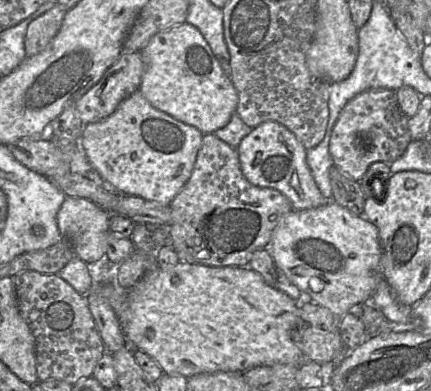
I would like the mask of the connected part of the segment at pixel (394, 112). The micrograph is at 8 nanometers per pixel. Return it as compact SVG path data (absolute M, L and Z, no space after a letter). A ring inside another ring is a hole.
M370 89L359 93L345 104L332 129L329 153L333 165L359 181L372 163L392 163L403 154L412 140L408 119L400 109L396 91Z

